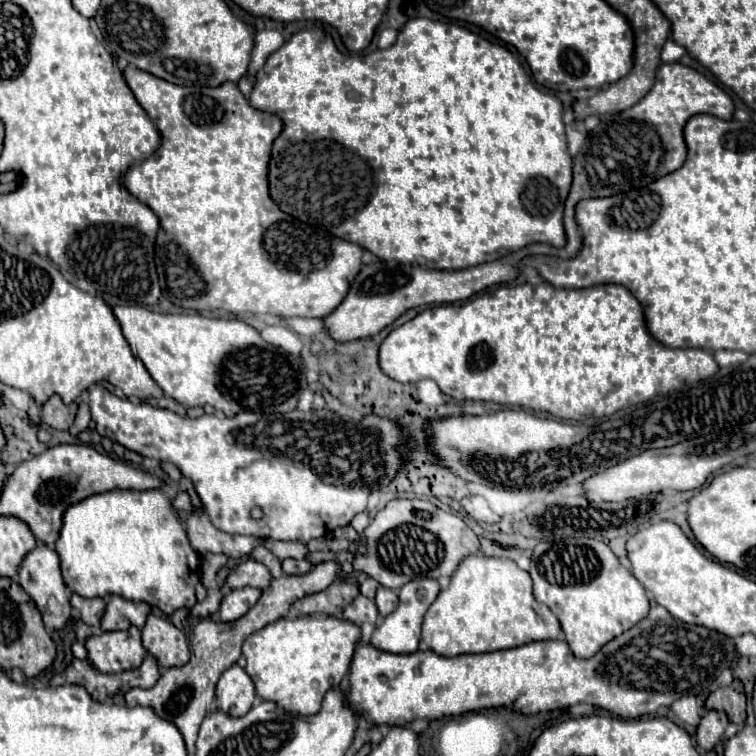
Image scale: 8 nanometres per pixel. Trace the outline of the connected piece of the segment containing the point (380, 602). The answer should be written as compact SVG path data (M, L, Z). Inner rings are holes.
M378 586L378 592L376 592L376 606L378 606L378 612L380 616L388 616L396 606L398 606L398 594L384 588L384 586Z

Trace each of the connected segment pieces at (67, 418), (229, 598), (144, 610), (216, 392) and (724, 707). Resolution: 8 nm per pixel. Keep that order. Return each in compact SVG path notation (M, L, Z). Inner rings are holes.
M50 396L44 404L42 404L42 420L56 430L70 430L70 426L74 424L74 416L76 416L78 404L64 404L60 400L60 396Z
M250 586L226 592L220 602L220 620L234 622L234 620L242 618L248 612L248 608L258 602L258 598L260 598L260 590L250 588Z
M112 596L110 602L106 604L106 612L102 616L102 624L100 628L104 632L112 632L112 630L128 630L130 626L142 628L146 618L150 614L150 606L148 604L136 604L130 602L126 598L120 596Z
M160 294L158 304L154 304L154 306L116 306L116 308L114 308L114 314L116 314L116 318L118 318L120 326L122 326L122 332L124 332L126 340L128 340L132 352L144 362L146 370L148 370L150 376L156 380L156 384L164 390L164 394L170 396L170 398L174 398L174 400L178 400L182 406L206 406L206 404L210 404L210 406L216 408L216 410L224 410L226 416L236 416L236 414L240 414L240 412L284 414L284 412L290 412L290 410L296 408L296 404L298 404L298 392L302 390L302 382L304 382L304 388L308 386L306 376L302 378L302 360L300 360L298 356L288 354L288 352L282 350L282 348L280 348L280 354L278 354L278 348L272 346L272 344L268 344L268 342L264 342L262 336L260 336L260 332L258 332L254 326L246 324L246 322L240 322L240 320L236 319L208 318L201 313L192 312L191 310L172 304L163 294Z
M734 680L730 686L722 686L722 688L714 690L708 696L708 700L706 700L706 708L708 710L722 710L722 712L726 712L730 722L736 724L745 723L747 718L746 706L746 695L742 684L738 680Z

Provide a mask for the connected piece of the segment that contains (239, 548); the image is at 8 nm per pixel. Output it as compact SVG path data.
M202 508L196 510L186 520L186 528L190 544L198 554L216 552L216 554L226 554L232 560L240 560L246 558L260 544L260 538L256 536L238 536L218 530Z

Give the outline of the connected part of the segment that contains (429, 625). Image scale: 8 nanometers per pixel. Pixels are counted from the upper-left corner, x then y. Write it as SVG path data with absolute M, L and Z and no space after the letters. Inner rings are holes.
M468 556L454 572L450 586L444 588L434 604L428 608L422 622L422 640L428 650L440 656L460 656L460 654L488 654L496 650L518 648L536 640L556 640L560 636L560 622L550 612L548 606L536 602L532 596L532 578L528 572L520 570L514 560L508 558L486 558Z

